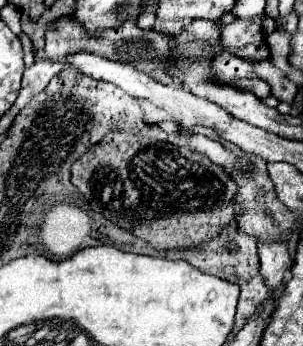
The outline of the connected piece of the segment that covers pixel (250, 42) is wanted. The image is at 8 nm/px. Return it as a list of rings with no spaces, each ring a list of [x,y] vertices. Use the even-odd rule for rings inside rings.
[[[262,17],[256,19],[236,19],[230,25],[222,27],[222,45],[226,51],[238,57],[264,59],[268,57],[268,45],[260,27]]]

